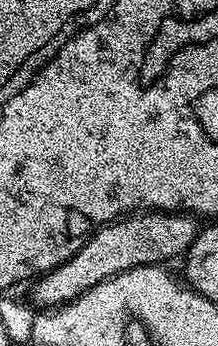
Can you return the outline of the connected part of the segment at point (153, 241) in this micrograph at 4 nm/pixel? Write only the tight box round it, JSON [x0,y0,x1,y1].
[30,210,201,309]

